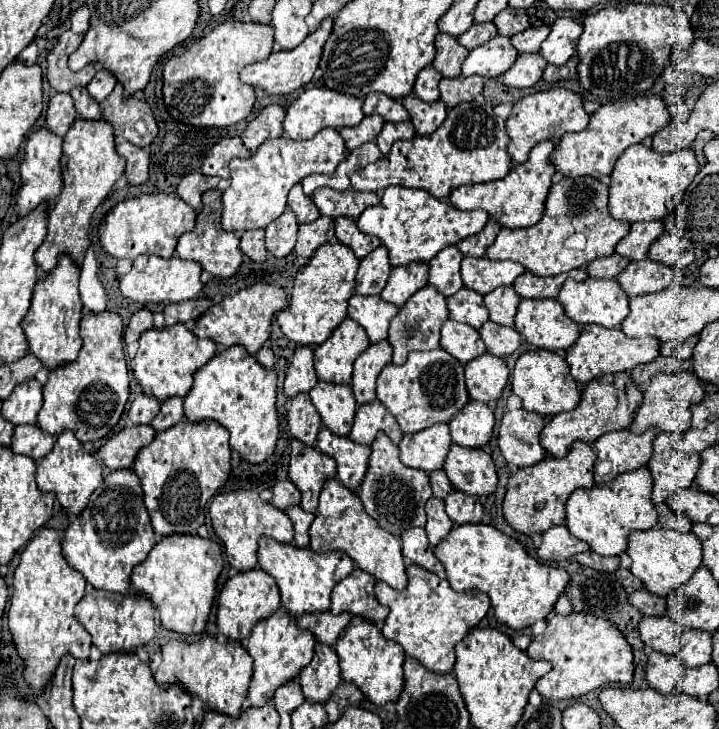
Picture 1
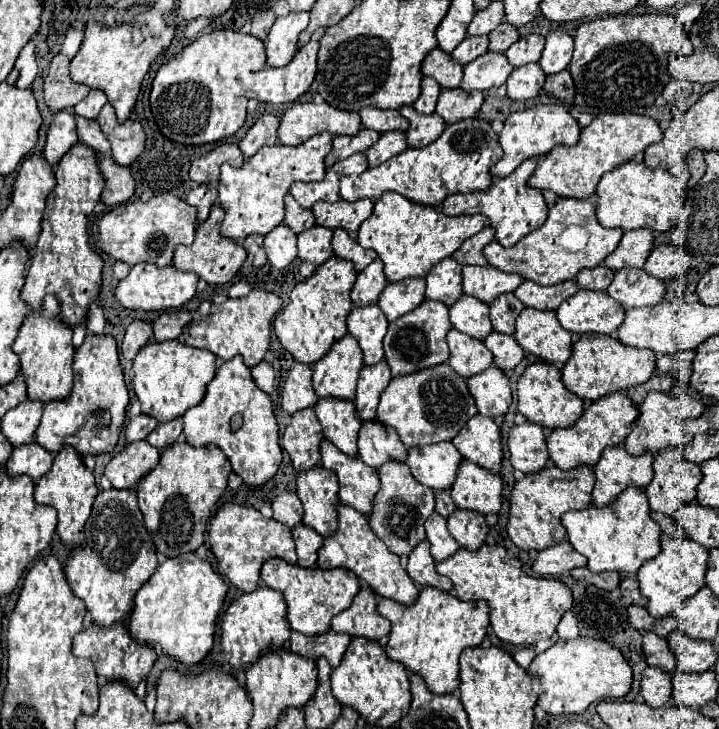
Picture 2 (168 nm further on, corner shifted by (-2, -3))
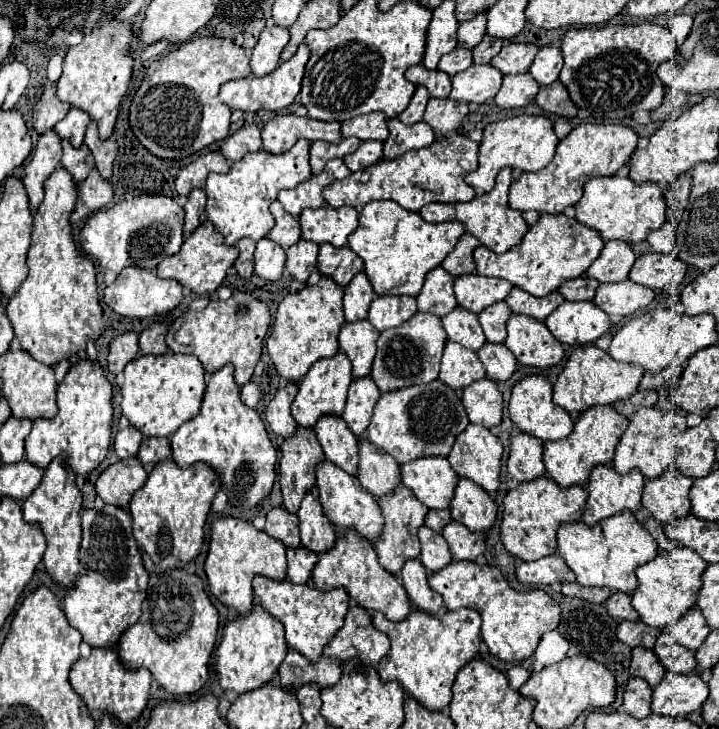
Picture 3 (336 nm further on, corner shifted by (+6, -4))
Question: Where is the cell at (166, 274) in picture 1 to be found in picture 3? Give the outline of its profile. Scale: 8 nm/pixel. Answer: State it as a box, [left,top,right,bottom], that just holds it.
[104,267,182,319]

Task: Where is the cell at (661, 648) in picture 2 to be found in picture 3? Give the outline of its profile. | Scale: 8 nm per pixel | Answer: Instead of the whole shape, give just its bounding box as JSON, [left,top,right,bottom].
[630,649,666,687]

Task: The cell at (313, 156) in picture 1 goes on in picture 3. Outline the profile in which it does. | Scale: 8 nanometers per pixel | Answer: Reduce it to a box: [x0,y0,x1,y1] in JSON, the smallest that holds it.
[206,139,312,245]

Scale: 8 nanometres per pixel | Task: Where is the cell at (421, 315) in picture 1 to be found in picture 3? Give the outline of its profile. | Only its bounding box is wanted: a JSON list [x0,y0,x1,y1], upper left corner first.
[370,313,446,393]

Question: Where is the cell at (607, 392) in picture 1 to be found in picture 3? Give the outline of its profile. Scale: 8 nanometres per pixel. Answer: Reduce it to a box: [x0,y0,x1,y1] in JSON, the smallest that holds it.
[544,407,628,487]

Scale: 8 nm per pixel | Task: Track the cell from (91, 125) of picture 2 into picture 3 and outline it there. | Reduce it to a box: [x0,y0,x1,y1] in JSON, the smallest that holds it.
[60,141,94,183]

